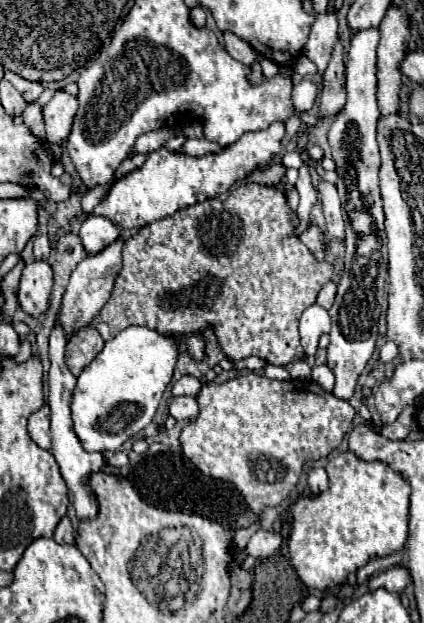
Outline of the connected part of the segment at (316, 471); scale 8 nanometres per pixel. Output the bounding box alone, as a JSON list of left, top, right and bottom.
[308,467,328,495]

